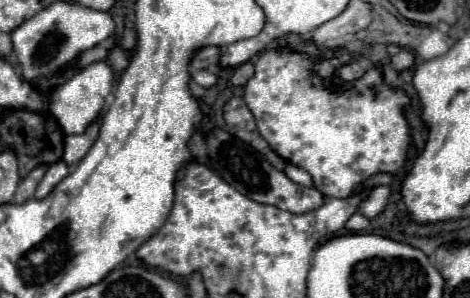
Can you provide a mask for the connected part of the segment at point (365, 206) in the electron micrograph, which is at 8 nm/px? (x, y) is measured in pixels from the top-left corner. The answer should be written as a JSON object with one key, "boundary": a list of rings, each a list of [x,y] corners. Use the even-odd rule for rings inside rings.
{"boundary":[[[374,187],[366,199],[360,201],[358,205],[358,213],[372,219],[376,217],[384,207],[386,207],[386,201],[388,201],[388,195],[390,195],[390,189],[388,187]]]}

